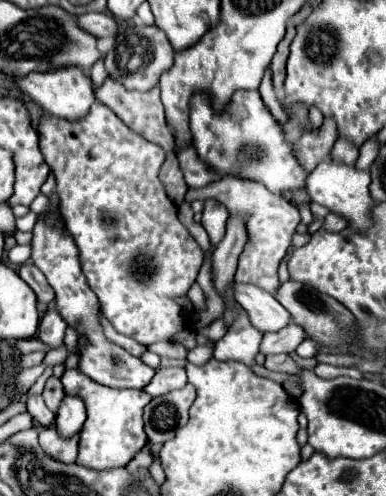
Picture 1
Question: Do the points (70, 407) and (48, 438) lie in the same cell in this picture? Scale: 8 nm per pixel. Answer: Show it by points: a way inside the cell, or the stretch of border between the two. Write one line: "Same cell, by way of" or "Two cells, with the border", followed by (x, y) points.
Two cells, with the border (54, 425), (57, 429), (57, 432), (59, 433), (59, 436), (62, 436), (63, 438), (69, 439), (74, 438), (76, 435), (78, 435)

